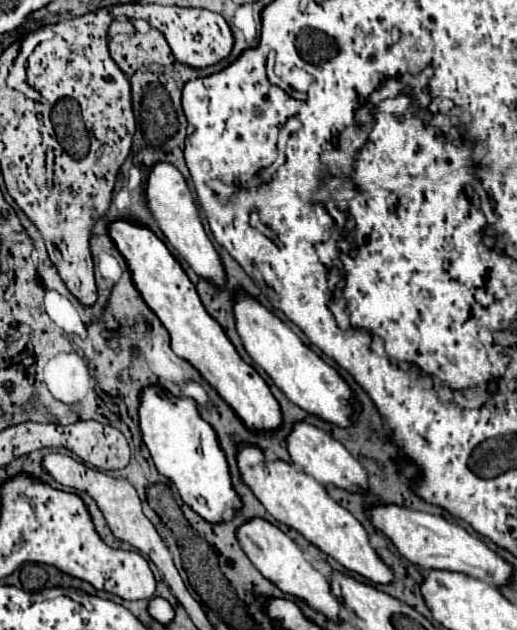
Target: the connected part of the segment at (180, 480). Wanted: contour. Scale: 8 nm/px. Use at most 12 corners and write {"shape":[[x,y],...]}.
{"shape":[[160,385],[138,399],[156,469],[200,517],[240,507],[214,429]]}

